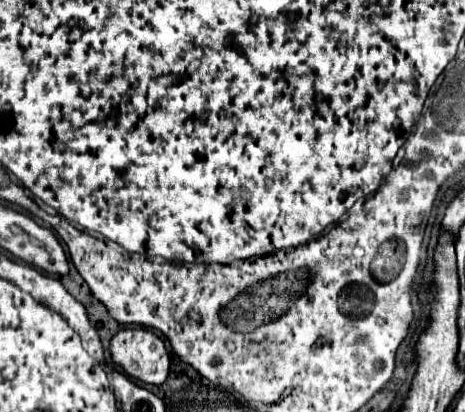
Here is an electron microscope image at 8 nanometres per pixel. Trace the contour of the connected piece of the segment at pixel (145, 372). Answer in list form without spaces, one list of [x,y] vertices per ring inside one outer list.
[[[125,328],[109,342],[111,358],[131,378],[145,384],[163,384],[169,374],[169,354],[163,340],[151,330]]]

